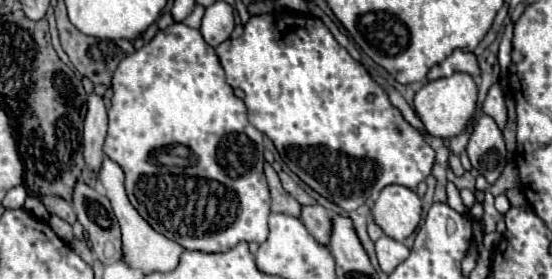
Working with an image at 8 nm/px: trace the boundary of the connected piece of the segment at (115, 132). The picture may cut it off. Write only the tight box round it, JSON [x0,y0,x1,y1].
[104,22,270,254]

